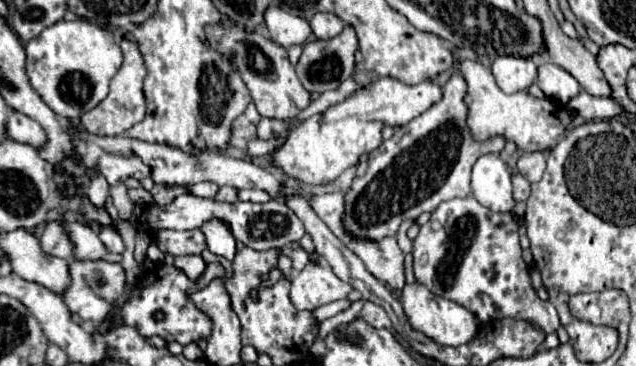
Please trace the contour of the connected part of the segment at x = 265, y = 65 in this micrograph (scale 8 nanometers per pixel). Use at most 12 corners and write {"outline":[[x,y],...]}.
{"outline":[[207,26],[261,116],[309,106],[287,50],[261,32]]}

